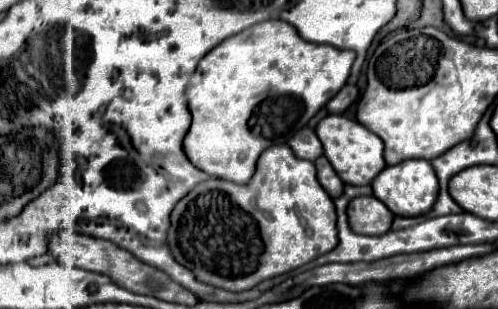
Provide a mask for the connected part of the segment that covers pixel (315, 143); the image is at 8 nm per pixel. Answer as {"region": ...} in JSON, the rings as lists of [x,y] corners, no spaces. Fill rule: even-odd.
{"region":[[[305,126],[303,130],[299,130],[293,138],[289,138],[287,144],[293,148],[295,156],[305,158],[305,160],[311,160],[311,162],[317,160],[317,158],[323,154],[321,142],[319,142],[315,130],[309,128],[309,126]]]}

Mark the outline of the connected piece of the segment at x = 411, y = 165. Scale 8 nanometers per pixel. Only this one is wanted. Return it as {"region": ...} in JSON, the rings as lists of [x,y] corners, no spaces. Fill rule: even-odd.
{"region":[[[415,158],[415,162],[399,162],[399,166],[385,166],[383,174],[379,174],[371,186],[375,198],[379,198],[397,216],[419,216],[429,212],[439,192],[433,166],[421,158]]]}

